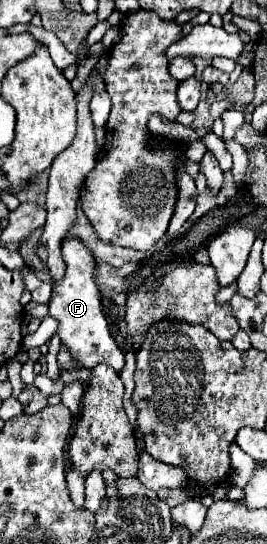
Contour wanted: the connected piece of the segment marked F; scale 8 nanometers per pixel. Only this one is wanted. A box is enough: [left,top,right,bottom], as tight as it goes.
[49,237,125,373]

